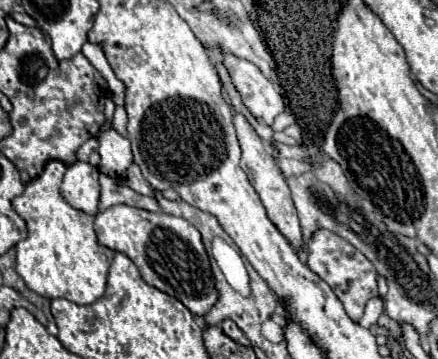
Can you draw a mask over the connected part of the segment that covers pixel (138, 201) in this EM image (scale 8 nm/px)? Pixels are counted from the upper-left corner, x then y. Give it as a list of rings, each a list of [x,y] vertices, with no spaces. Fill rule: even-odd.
[[[100,175],[100,187],[102,187],[102,193],[100,193],[100,211],[112,207],[112,205],[118,205],[118,203],[124,203],[124,205],[130,205],[130,207],[140,207],[140,209],[146,209],[146,211],[160,211],[160,205],[154,197],[144,197],[136,191],[132,191],[126,183],[110,177],[110,175]]]

